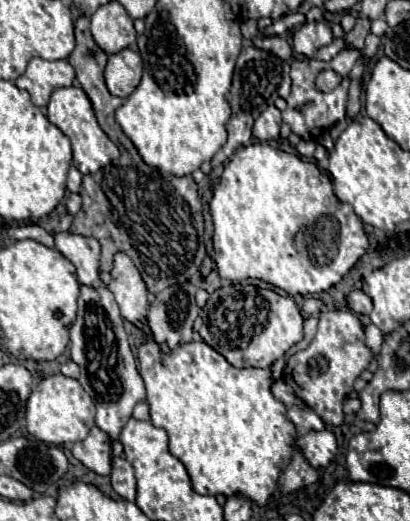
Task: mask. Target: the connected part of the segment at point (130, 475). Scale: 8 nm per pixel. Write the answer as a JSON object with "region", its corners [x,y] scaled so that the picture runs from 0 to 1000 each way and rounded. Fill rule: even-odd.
{"region":[[[278,877],[273,885],[273,935],[278,942],[307,958],[307,962],[332,962],[332,933],[334,923],[327,919],[327,900],[322,893],[307,885],[307,881],[293,881],[293,877]]]}

